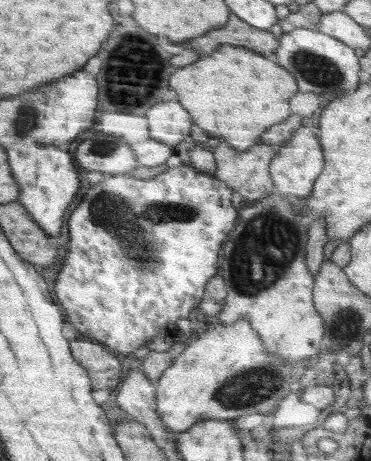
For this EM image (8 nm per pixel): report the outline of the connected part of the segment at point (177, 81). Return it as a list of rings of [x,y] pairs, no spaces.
[[[224,45],[222,49],[214,54],[192,64],[186,68],[180,68],[176,74],[172,75],[172,88],[180,92],[182,104],[188,108],[188,111],[194,114],[196,124],[208,130],[210,134],[220,138],[232,138],[226,140],[232,144],[237,151],[244,152],[258,145],[259,139],[272,124],[278,124],[290,116],[290,104],[288,100],[298,92],[296,80],[290,72],[286,72],[282,66],[270,62],[273,58],[264,58],[265,55],[244,47]]]

